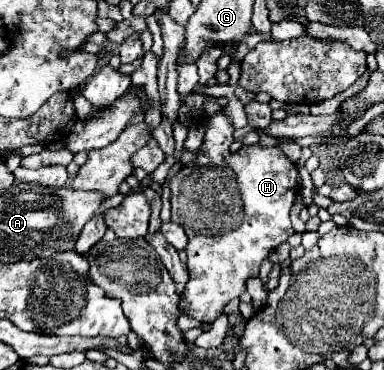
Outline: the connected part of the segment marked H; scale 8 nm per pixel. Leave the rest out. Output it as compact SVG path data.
M218 113L218 115L214 115L214 117L208 117L206 121L208 121L208 127L206 127L204 143L202 143L202 147L200 147L200 151L198 151L198 159L196 159L194 163L190 163L190 165L184 165L184 167L180 169L180 173L170 181L170 189L172 189L170 201L172 201L172 221L174 221L176 225L180 225L180 227L186 231L186 235L188 235L186 253L188 253L190 281L186 283L186 287L184 287L184 291L182 291L182 297L180 297L180 311L186 313L186 315L190 315L192 319L198 319L200 323L214 323L214 321L222 315L224 307L226 307L232 299L238 299L238 297L246 291L246 281L248 281L250 277L258 277L258 269L260 269L262 261L270 255L270 251L276 249L278 245L286 243L288 237L294 233L294 229L292 229L292 225L290 225L290 209L292 209L292 205L294 205L296 191L298 191L298 169L296 169L296 165L284 155L284 151L282 151L278 145L274 145L274 147L250 145L250 147L242 147L242 149L236 151L236 153L230 153L228 145L232 143L232 135L230 135L230 133L234 131L234 127L232 127L232 123L228 121L228 117L224 117L222 113Z

